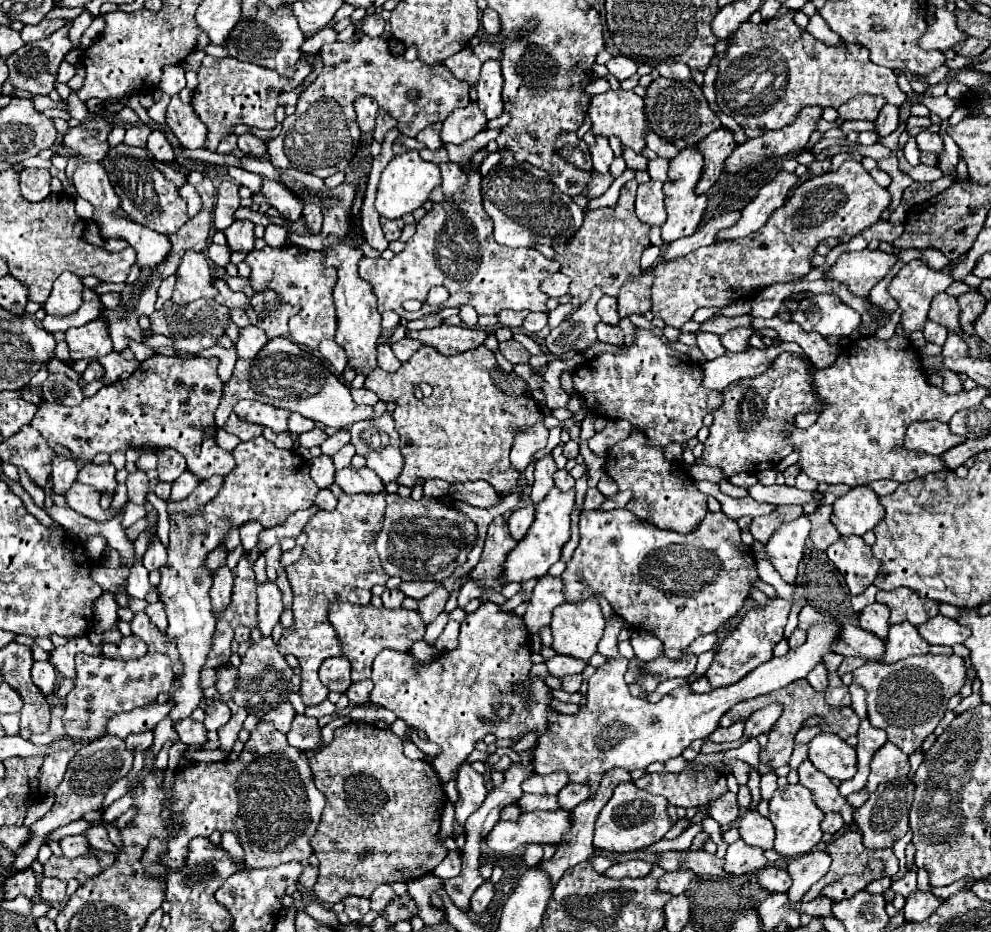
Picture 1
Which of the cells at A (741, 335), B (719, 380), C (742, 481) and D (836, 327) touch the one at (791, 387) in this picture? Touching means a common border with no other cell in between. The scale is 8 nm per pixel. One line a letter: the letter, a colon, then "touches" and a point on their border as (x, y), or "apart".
A: apart
B: touches (770, 367)
C: touches (742, 472)
D: apart

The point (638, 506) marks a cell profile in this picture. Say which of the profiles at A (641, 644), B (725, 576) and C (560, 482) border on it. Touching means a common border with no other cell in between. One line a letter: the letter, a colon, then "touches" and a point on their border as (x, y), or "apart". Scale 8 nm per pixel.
A: apart
B: touches (664, 529)
C: apart

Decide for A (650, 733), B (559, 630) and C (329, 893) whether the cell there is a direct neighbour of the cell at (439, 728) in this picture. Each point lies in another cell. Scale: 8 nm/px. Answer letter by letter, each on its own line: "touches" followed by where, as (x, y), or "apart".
A: touches (547, 723)
B: apart
C: touches (436, 776)

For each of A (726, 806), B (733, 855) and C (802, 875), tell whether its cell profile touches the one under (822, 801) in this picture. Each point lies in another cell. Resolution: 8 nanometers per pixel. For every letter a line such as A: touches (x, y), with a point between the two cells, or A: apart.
A: apart
B: apart
C: apart

